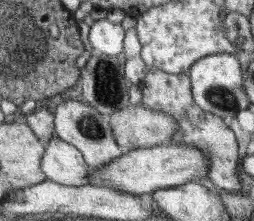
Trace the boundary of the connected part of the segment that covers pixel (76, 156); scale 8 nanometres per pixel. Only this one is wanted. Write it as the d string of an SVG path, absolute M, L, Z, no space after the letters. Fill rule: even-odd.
M59 137L53 138L46 146L42 168L49 180L61 185L81 187L91 184L91 170L83 153Z

